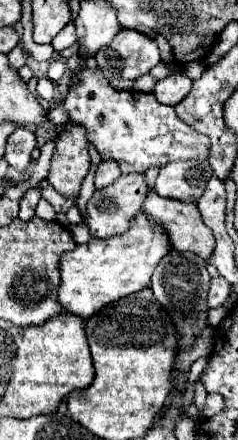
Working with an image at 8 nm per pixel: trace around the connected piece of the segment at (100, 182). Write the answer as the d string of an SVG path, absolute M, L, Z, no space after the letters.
M102 161L96 169L96 177L94 177L94 185L96 189L104 189L108 185L112 185L118 177L120 177L120 169L116 165L116 161Z

